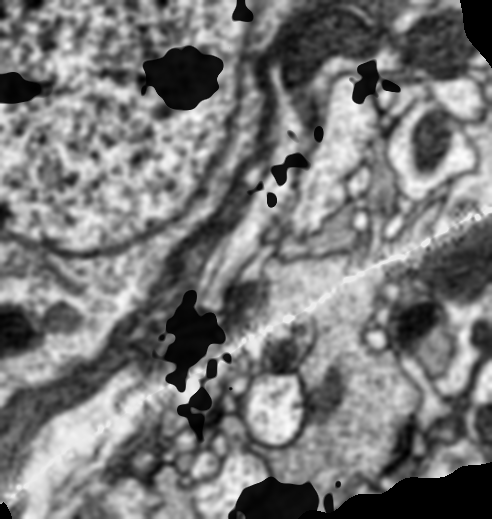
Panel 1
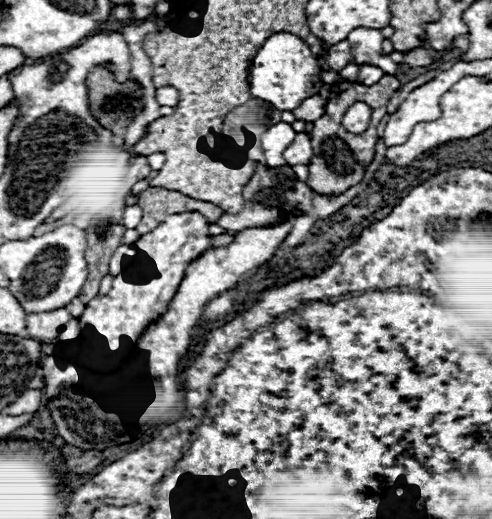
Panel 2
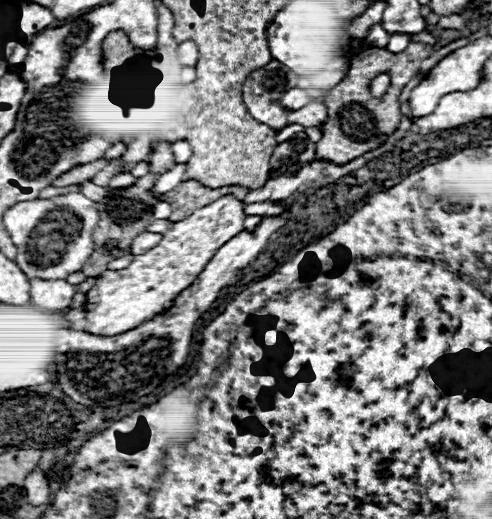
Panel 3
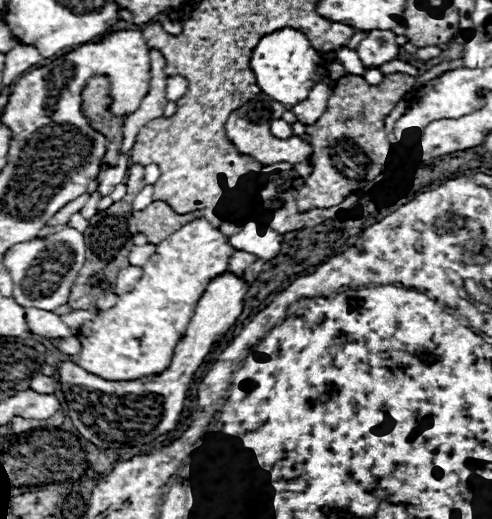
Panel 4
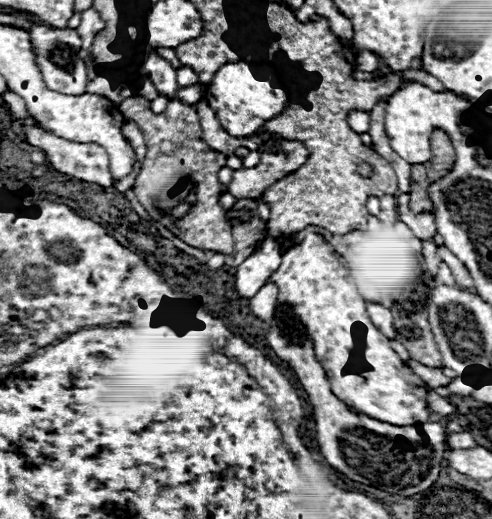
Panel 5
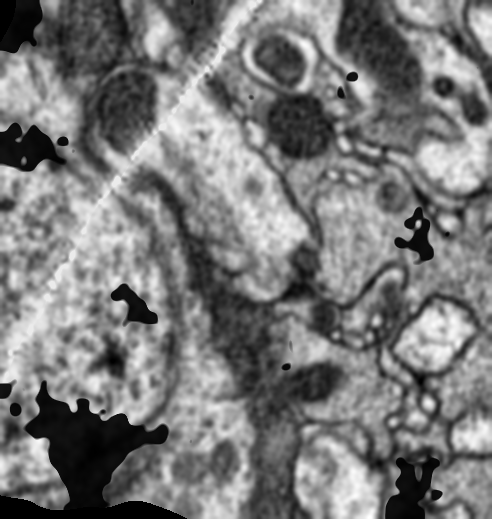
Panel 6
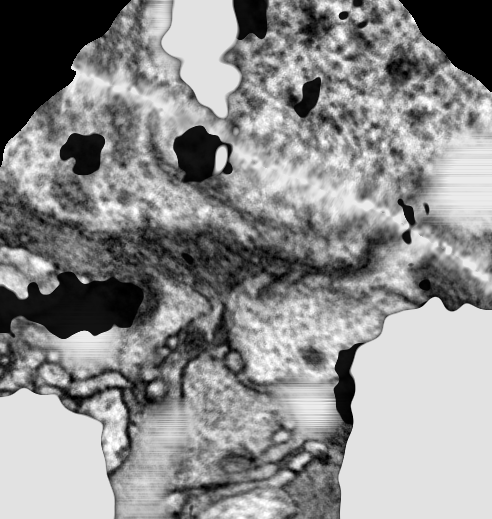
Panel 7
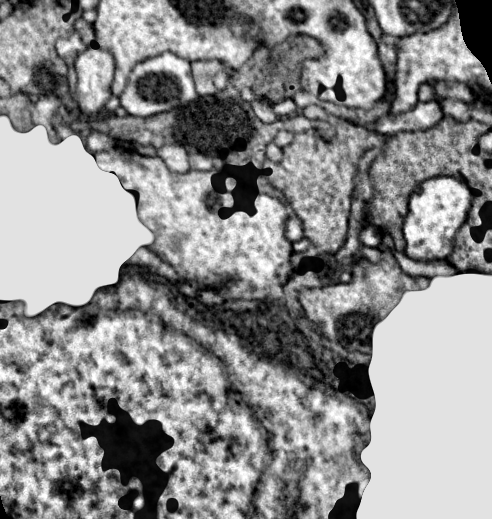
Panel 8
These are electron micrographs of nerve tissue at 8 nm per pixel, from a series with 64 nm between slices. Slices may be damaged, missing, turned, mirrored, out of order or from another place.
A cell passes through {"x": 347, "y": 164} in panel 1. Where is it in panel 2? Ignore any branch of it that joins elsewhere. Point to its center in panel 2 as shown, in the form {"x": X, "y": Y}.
{"x": 110, "y": 327}

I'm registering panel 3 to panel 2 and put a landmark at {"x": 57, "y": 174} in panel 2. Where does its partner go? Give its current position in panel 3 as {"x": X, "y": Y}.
{"x": 72, "y": 137}

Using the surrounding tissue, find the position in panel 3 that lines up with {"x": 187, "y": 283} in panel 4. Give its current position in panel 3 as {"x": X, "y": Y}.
{"x": 206, "y": 246}

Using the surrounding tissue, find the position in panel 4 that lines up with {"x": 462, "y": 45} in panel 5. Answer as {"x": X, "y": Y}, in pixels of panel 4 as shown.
{"x": 71, "y": 0}

